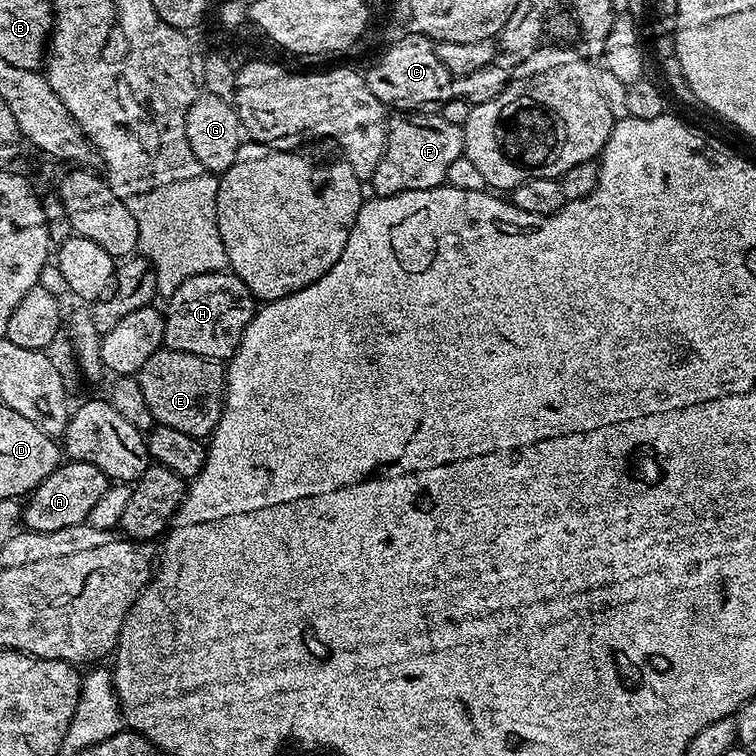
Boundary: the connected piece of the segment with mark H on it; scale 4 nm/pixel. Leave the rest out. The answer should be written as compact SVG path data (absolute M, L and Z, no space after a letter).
M231 270L207 272L206 274L198 274L194 278L186 278L186 282L182 282L182 286L178 286L178 290L174 290L174 294L167 297L166 304L168 304L168 308L163 309L163 347L186 354L198 354L202 358L221 362L231 360L234 353L240 349L242 334L252 321L252 313L258 307L258 301L246 286L246 282L242 282L242 278L238 278Z

